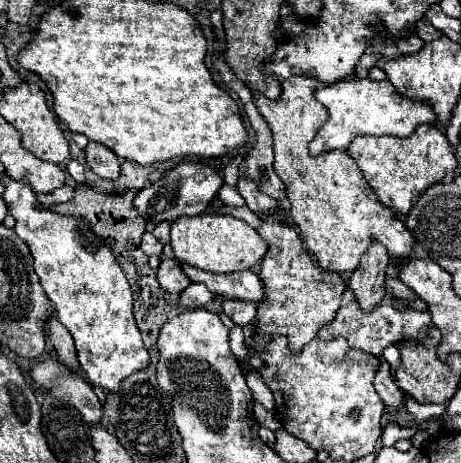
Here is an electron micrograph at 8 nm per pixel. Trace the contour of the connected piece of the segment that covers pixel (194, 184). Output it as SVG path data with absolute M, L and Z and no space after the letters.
M178 164L158 184L142 188L134 196L134 208L138 210L138 214L142 214L146 222L152 220L152 224L158 224L164 220L174 222L180 216L198 216L208 208L210 200L216 196L220 186L222 186L222 176L216 174L216 170L212 170L210 166Z

